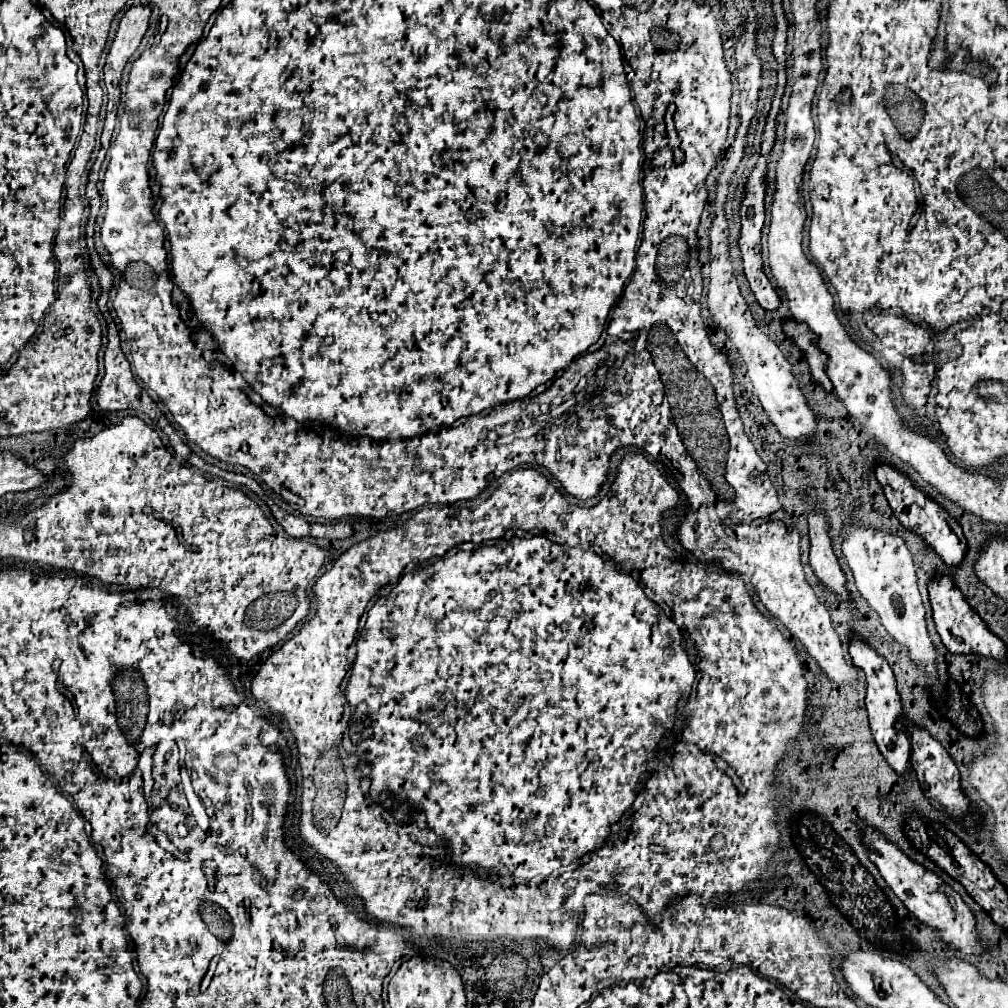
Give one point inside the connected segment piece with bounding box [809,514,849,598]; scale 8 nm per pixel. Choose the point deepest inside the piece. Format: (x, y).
(823, 559)

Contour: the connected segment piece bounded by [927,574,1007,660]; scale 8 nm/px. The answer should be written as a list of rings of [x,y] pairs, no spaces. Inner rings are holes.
[[[935,576],[929,582],[929,600],[931,600],[931,608],[933,608],[933,622],[937,628],[937,634],[941,638],[941,642],[945,644],[945,648],[953,654],[979,654],[979,656],[993,656],[1003,660],[1007,654],[1005,644],[993,634],[989,632],[989,628],[985,626],[985,622],[977,616],[977,612],[967,604],[965,596],[961,594],[961,590],[957,588],[957,584],[953,582],[951,576]]]

